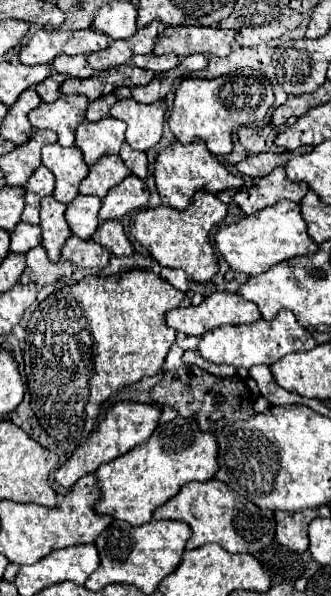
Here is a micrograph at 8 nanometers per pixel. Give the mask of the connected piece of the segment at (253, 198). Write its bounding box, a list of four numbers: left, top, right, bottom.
[233,168,309,214]

